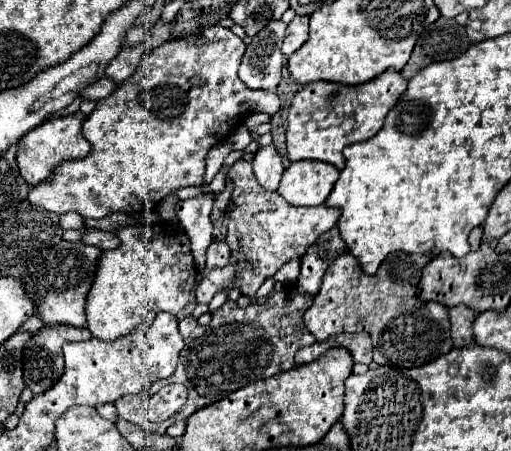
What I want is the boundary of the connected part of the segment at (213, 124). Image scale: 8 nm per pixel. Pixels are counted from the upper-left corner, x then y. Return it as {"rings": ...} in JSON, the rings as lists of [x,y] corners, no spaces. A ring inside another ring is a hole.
{"rings":[[[210,26],[206,28],[204,32],[200,32],[198,36],[188,36],[188,38],[182,38],[182,40],[168,40],[164,42],[162,46],[153,49],[150,53],[145,54],[142,57],[142,62],[138,68],[139,71],[150,71],[150,74],[164,74],[158,82],[154,82],[152,88],[144,88],[140,84],[140,78],[138,76],[130,76],[126,82],[118,84],[118,88],[106,98],[106,100],[100,100],[98,106],[94,108],[94,112],[86,118],[84,126],[82,126],[82,132],[86,134],[86,140],[92,144],[92,150],[86,158],[80,158],[80,160],[70,160],[70,162],[64,162],[60,164],[60,168],[56,170],[56,174],[52,176],[50,182],[44,182],[36,188],[30,188],[30,194],[28,194],[28,200],[34,204],[34,206],[40,206],[44,210],[50,210],[50,212],[56,212],[56,214],[66,214],[66,212],[78,212],[82,214],[84,218],[104,218],[108,214],[114,214],[114,212],[128,212],[136,213],[144,210],[144,204],[150,206],[150,204],[158,204],[162,198],[166,198],[172,190],[176,188],[182,188],[182,186],[202,186],[204,182],[204,158],[208,154],[208,150],[212,146],[216,146],[218,142],[230,138],[230,134],[242,124],[244,120],[244,110],[246,108],[252,108],[254,112],[264,112],[268,116],[274,116],[278,110],[280,110],[280,98],[274,92],[262,92],[262,90],[250,90],[246,88],[246,84],[242,84],[242,80],[238,80],[238,64],[242,62],[242,56],[244,56],[244,42],[232,34],[230,28],[222,28],[222,26]],[[192,78],[200,78],[204,80],[202,86],[192,86]]]}

